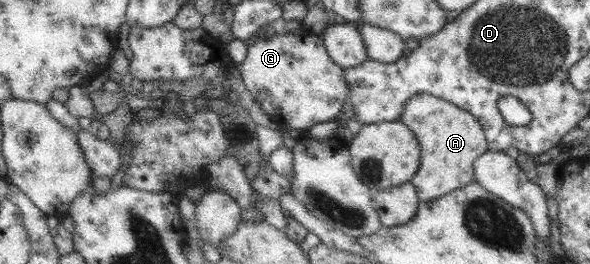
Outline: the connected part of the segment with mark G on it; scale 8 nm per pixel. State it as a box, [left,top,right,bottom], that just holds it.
[239,24,351,130]

